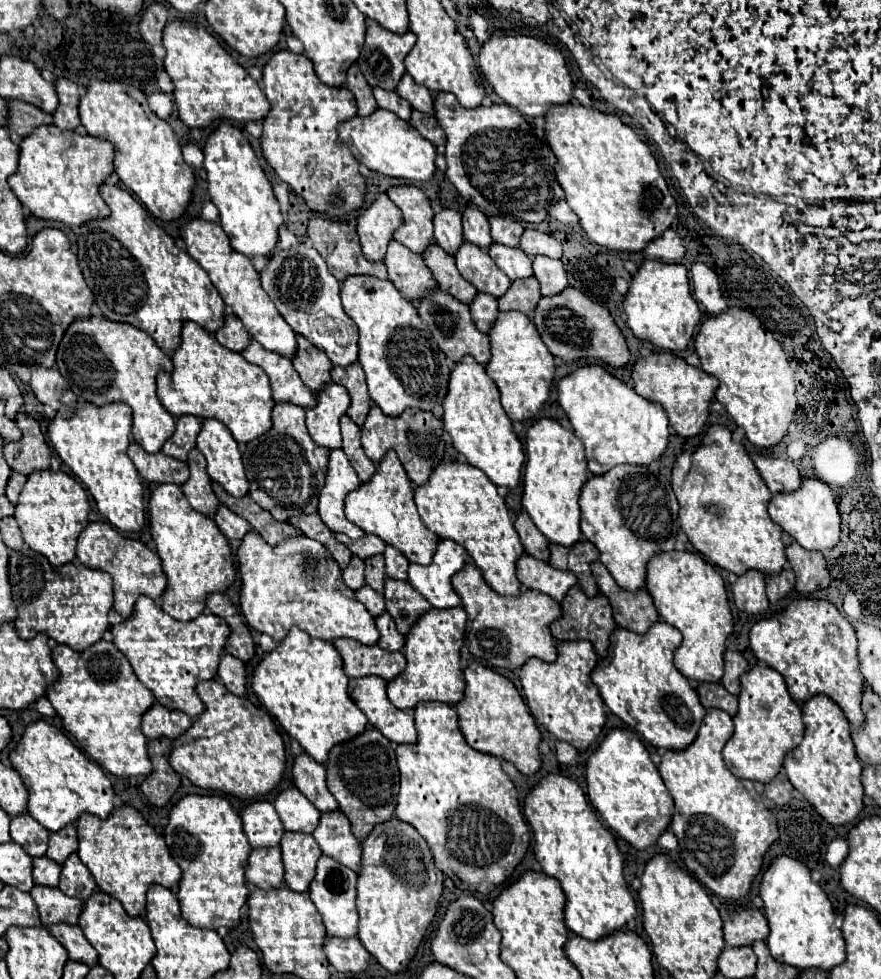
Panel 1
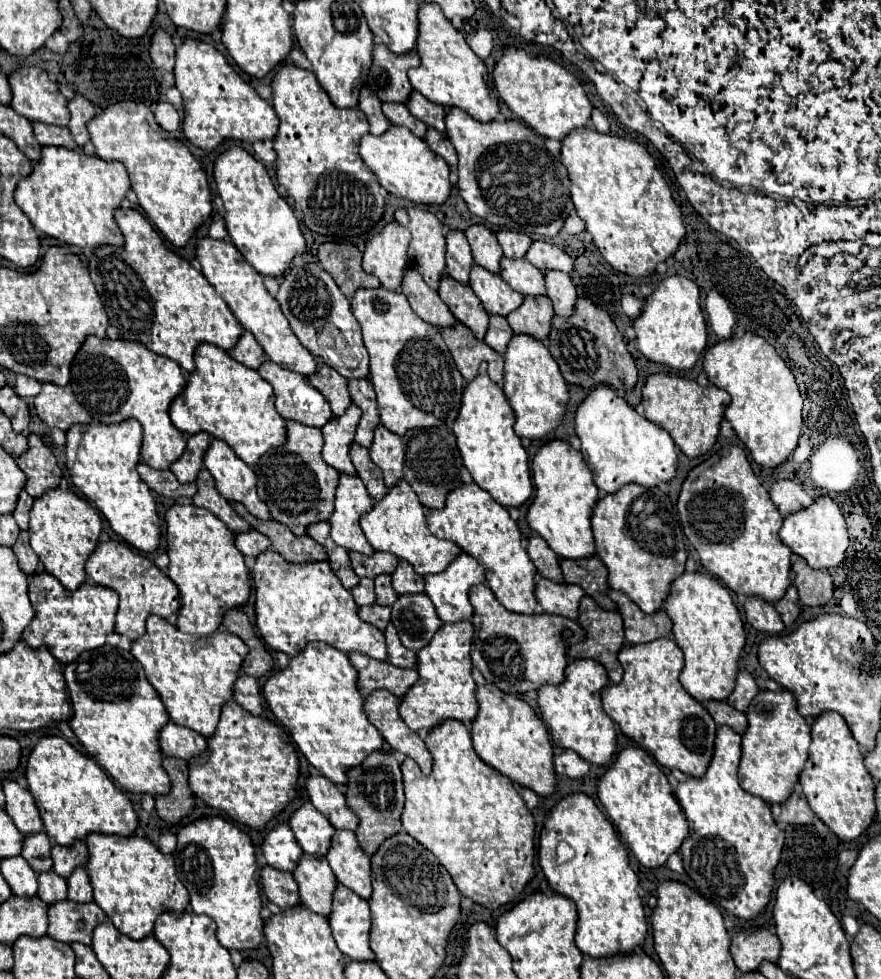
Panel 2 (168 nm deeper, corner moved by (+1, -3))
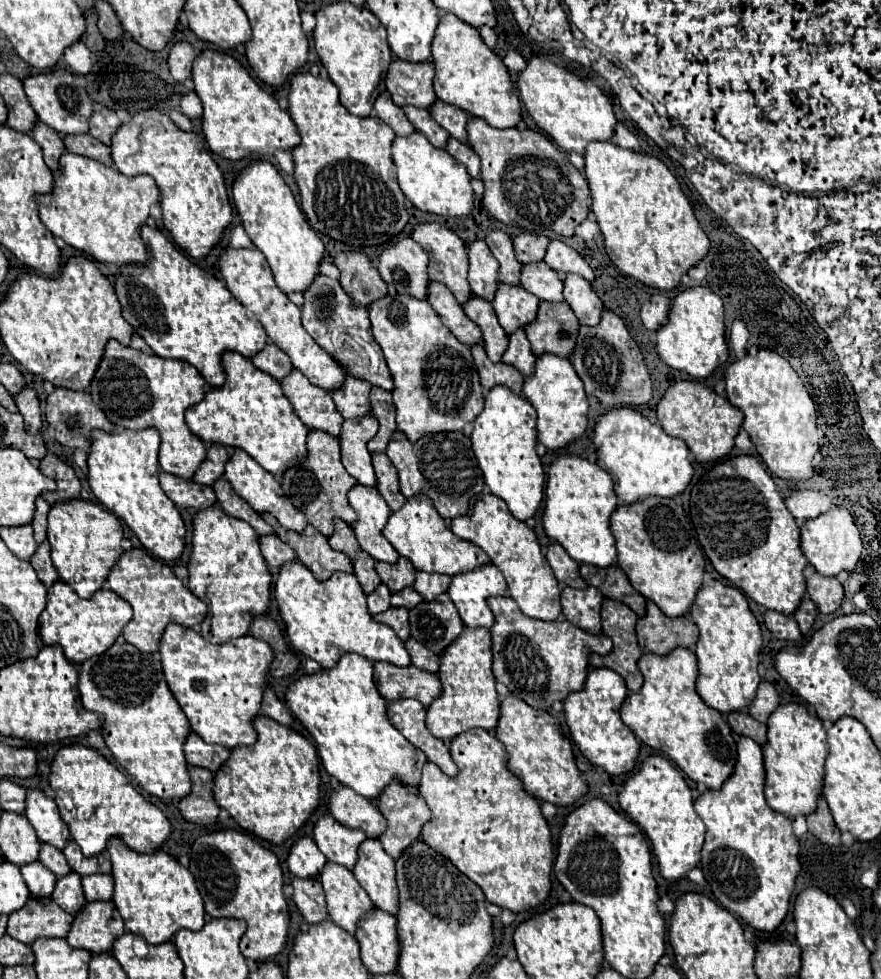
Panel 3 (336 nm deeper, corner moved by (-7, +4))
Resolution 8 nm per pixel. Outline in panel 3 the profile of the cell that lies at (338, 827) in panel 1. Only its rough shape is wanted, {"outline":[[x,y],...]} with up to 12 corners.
{"outline":[[379,840],[359,846],[353,874],[379,910],[397,916],[395,860]]}

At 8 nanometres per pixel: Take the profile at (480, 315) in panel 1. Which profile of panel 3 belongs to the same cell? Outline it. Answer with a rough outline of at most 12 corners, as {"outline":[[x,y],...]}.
{"outline":[[525,330],[509,336],[503,362],[523,376],[535,370]]}

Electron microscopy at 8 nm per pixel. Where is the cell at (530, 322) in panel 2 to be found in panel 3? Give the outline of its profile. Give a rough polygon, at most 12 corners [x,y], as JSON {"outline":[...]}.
{"outline":[[541,302],[525,332],[535,356],[569,358],[579,322],[567,302]]}

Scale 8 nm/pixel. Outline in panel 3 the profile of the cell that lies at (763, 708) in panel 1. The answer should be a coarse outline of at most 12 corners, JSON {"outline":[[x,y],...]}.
{"outline":[[801,704],[771,714],[763,746],[767,804],[813,814],[829,750]]}

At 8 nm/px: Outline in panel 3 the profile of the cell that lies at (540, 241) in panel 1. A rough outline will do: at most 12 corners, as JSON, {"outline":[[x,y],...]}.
{"outline":[[551,240],[545,262],[593,282],[593,268],[561,240]]}

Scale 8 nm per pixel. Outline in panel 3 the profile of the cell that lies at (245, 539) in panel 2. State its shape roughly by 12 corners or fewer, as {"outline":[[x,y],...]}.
{"outline":[[261,536],[261,554],[273,570],[297,558],[277,536]]}

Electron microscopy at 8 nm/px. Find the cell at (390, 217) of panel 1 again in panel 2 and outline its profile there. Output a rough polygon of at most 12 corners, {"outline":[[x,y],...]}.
{"outline":[[387,223],[369,237],[363,269],[397,291],[409,229]]}

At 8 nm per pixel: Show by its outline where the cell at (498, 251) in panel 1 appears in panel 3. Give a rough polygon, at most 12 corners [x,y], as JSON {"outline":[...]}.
{"outline":[[545,262],[523,266],[521,286],[563,302],[563,278]]}

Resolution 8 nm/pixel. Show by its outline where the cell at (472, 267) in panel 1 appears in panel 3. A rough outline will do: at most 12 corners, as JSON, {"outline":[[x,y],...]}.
{"outline":[[499,284],[493,308],[513,334],[535,320],[539,300],[521,286]]}

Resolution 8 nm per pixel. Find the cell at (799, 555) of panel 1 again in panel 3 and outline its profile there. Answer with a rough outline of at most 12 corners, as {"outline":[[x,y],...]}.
{"outline":[[813,574],[807,594],[823,614],[843,602],[839,580]]}

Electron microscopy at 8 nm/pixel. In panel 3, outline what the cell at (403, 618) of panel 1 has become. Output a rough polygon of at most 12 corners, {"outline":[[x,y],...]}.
{"outline":[[449,594],[409,612],[411,636],[437,656],[463,620]]}

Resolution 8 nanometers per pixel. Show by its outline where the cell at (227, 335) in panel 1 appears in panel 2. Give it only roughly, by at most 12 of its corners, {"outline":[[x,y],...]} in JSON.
{"outline":[[243,331],[229,355],[249,369],[267,359],[249,331]]}

